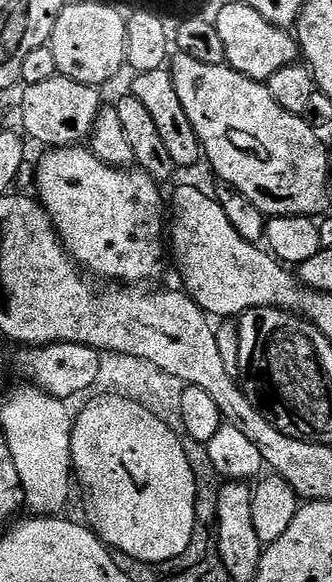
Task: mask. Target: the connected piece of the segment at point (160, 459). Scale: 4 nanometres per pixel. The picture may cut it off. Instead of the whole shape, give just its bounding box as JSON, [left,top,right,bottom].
[71,395,195,564]

